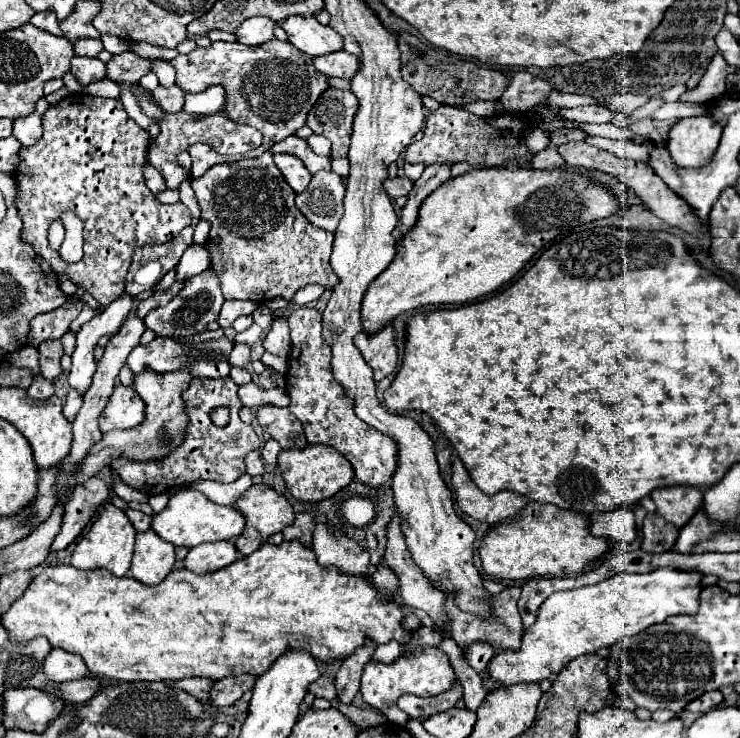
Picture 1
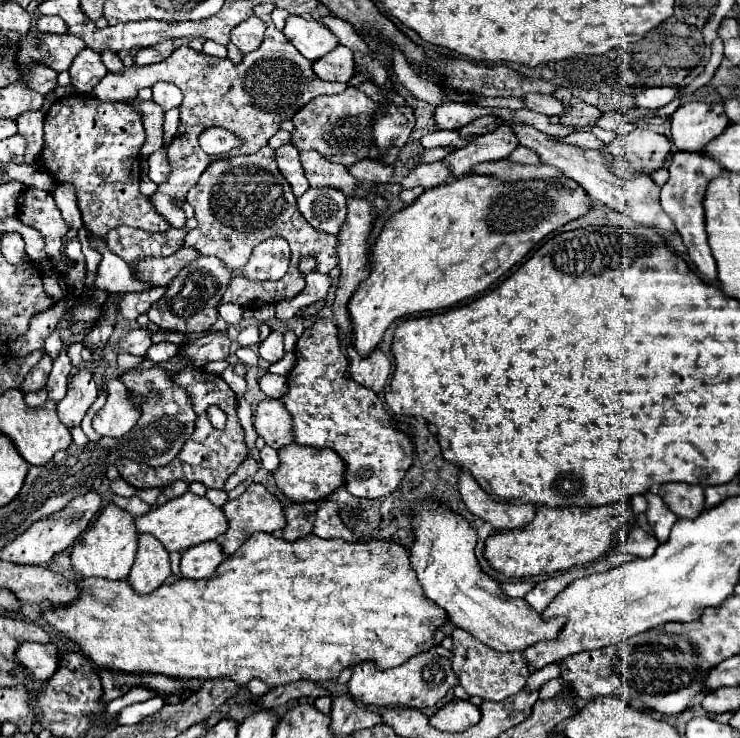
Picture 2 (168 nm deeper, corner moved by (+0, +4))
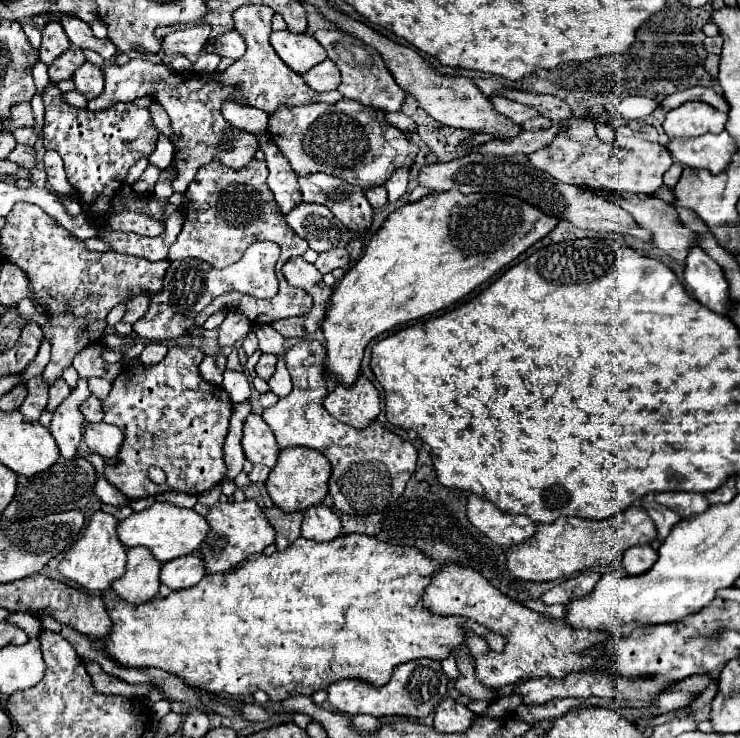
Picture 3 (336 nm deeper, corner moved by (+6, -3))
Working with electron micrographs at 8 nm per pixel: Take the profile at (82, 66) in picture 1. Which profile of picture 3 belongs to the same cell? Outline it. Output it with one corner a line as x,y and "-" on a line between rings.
84,62
72,76
72,82
80,94
84,94
88,100
100,96
104,90
104,74
102,68
98,68
92,62

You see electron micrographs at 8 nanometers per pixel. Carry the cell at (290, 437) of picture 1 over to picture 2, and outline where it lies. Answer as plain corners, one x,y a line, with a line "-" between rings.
264,399
254,411
254,429
272,449
292,443
292,419
278,399

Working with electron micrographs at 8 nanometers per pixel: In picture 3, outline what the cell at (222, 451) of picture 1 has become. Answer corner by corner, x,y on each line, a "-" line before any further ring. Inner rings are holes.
174,346
168,350
166,358
158,362
158,366
130,366
120,372
120,376
112,382
112,390
108,398
102,402
104,422
116,424
124,432
124,444
118,456
106,460
106,478
130,500
156,496
166,492
166,484
178,492
186,494
202,494
214,486
218,486
226,476
224,464
224,438
228,434
228,422
232,416
232,400
222,386
214,386
206,382
198,374
198,364
204,354
198,348
182,348
-
150,466
160,466
166,472
166,484
154,484
148,478

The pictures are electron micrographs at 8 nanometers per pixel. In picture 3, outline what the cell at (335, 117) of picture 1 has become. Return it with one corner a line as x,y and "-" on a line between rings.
346,98
336,104
282,106
270,116
268,132
298,176
324,172
360,188
384,184
396,168
410,168
418,152
398,128
386,122
382,110
376,112

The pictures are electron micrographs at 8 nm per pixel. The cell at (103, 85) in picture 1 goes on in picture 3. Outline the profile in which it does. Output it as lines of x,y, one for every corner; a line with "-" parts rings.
142,158
142,160
138,160
132,168
130,168
130,172
128,172
128,176
126,176
126,182
132,186
138,178
140,178
140,174
146,170
146,166
148,166
148,160
146,158

